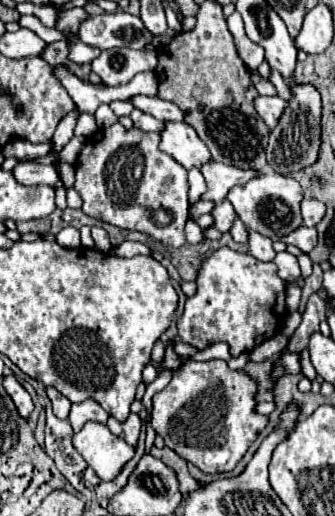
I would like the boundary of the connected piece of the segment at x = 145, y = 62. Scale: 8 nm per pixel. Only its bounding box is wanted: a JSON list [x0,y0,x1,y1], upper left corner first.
[91,47,155,85]

